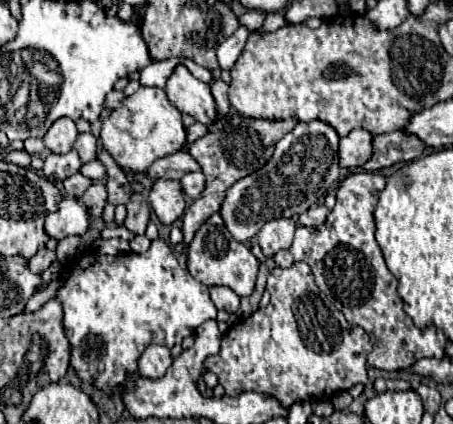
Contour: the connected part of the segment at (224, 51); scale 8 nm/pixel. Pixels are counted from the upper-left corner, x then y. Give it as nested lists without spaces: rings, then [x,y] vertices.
[[[238,27],[238,31],[228,37],[220,47],[218,47],[218,63],[220,63],[220,69],[230,69],[236,63],[238,55],[240,55],[240,49],[238,47],[244,47],[244,41],[248,39],[248,29],[246,27]]]

